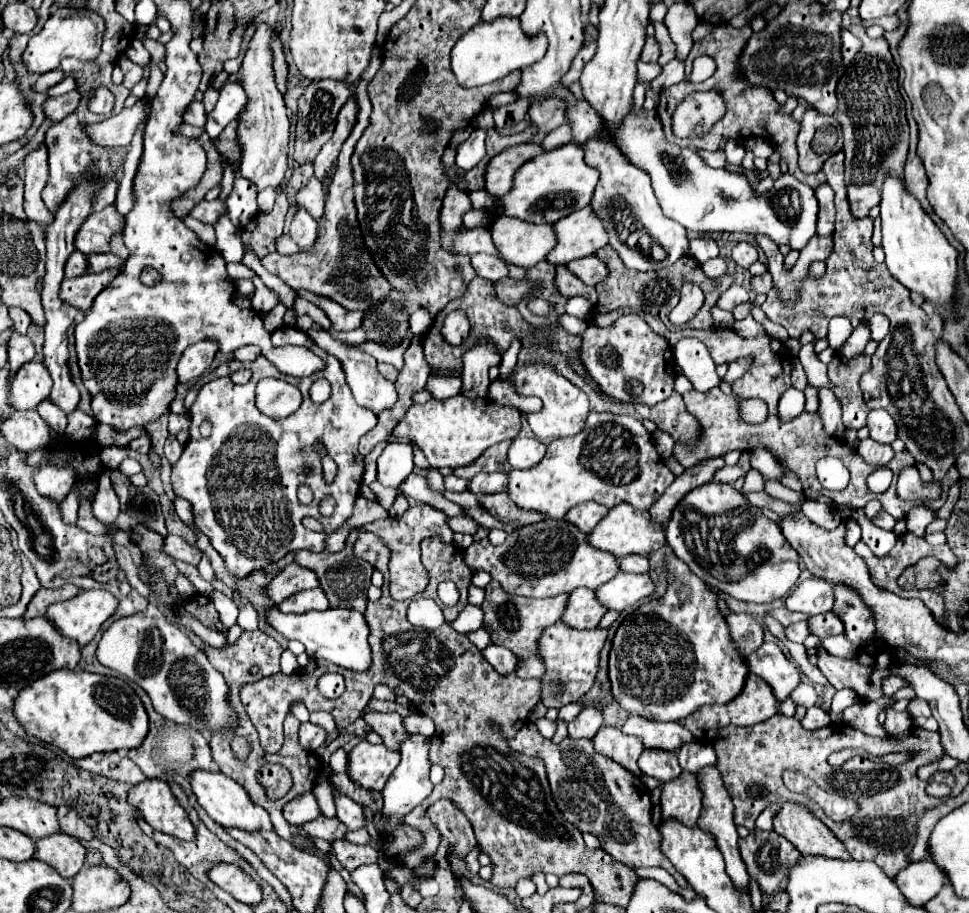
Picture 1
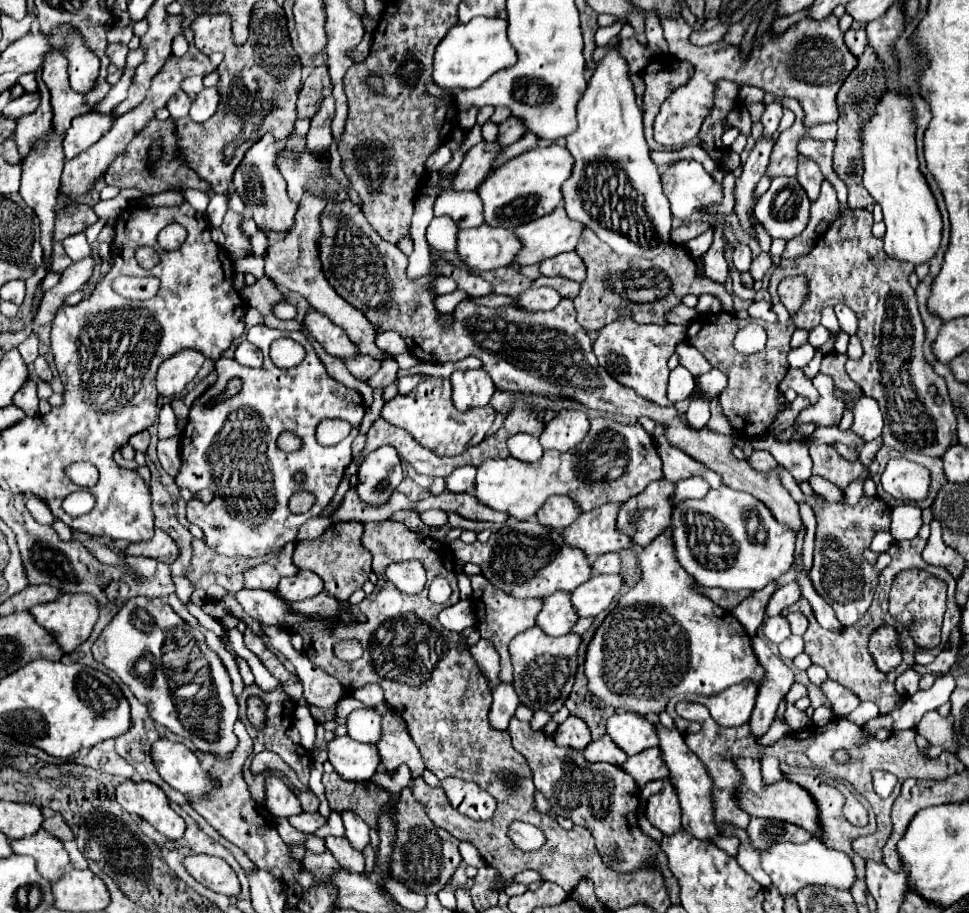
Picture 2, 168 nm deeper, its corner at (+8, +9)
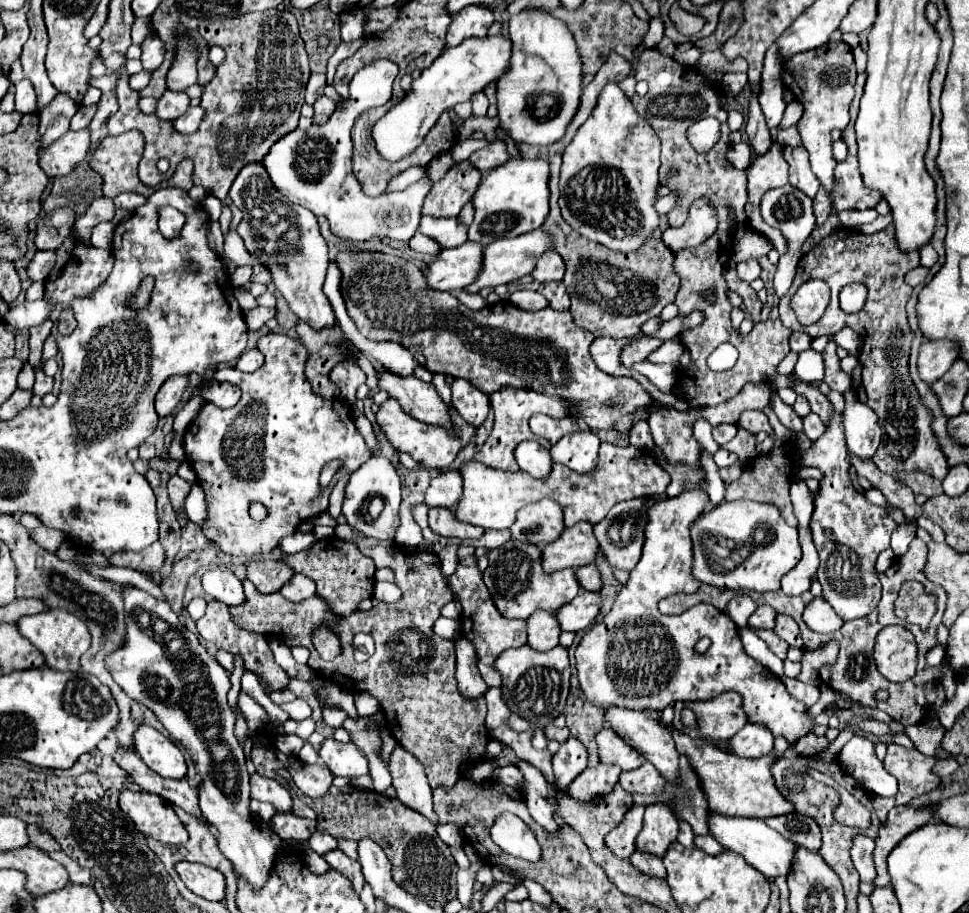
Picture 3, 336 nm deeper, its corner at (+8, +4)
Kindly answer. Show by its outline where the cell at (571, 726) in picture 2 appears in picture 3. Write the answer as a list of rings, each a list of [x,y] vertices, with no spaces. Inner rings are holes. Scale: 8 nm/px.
[[[570,737],[566,743],[560,745],[560,751],[552,757],[554,767],[554,785],[558,791],[568,791],[568,785],[586,769],[588,753],[586,747]]]

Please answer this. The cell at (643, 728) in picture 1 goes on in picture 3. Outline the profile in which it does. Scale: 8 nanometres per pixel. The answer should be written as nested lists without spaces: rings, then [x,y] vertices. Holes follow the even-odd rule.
[[[608,725],[596,735],[596,743],[598,743],[600,763],[618,765],[622,771],[638,769],[640,765],[646,763],[646,759],[640,753],[636,753],[632,747],[624,745],[624,741]]]

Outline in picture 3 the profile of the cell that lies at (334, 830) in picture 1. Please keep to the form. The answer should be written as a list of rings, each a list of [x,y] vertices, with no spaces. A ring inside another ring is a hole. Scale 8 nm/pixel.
[[[276,813],[270,819],[270,823],[274,827],[274,833],[282,841],[286,841],[286,839],[308,841],[310,835],[316,831],[316,821],[310,821],[310,819],[304,819],[304,817],[296,817],[294,813]]]

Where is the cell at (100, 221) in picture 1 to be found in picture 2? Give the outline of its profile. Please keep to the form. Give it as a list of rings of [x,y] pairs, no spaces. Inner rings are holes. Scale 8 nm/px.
[[[68,204],[58,210],[56,214],[56,228],[54,228],[54,240],[64,240],[72,234],[84,232],[88,226],[96,224],[98,216],[94,208],[86,204]]]

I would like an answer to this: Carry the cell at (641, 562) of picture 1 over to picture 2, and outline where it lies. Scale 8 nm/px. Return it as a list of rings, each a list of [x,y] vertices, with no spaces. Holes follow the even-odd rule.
[[[618,552],[600,554],[592,560],[592,568],[600,574],[618,574],[620,572],[620,554]]]

